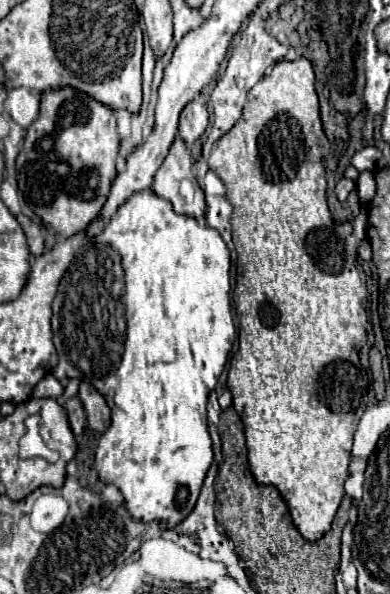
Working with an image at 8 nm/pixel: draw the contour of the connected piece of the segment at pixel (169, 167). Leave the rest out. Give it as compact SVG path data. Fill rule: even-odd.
M176 137L174 143L170 145L170 151L164 159L164 163L160 165L158 173L154 173L154 181L150 187L158 197L168 199L174 207L176 213L188 215L188 217L202 217L206 213L206 199L202 189L196 183L196 177L192 173L192 157L186 151L186 143ZM188 179L194 183L196 187L196 195L194 195L194 203L186 203L186 199L180 195L180 183Z

